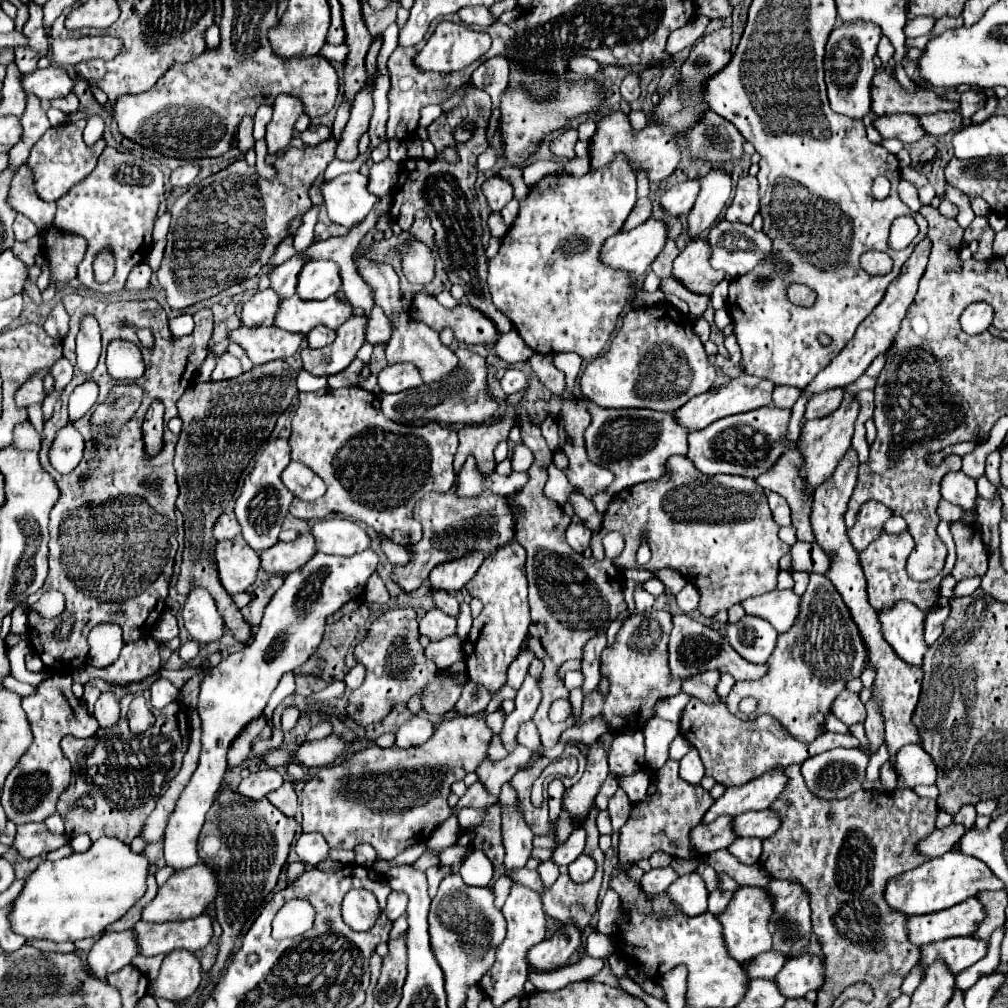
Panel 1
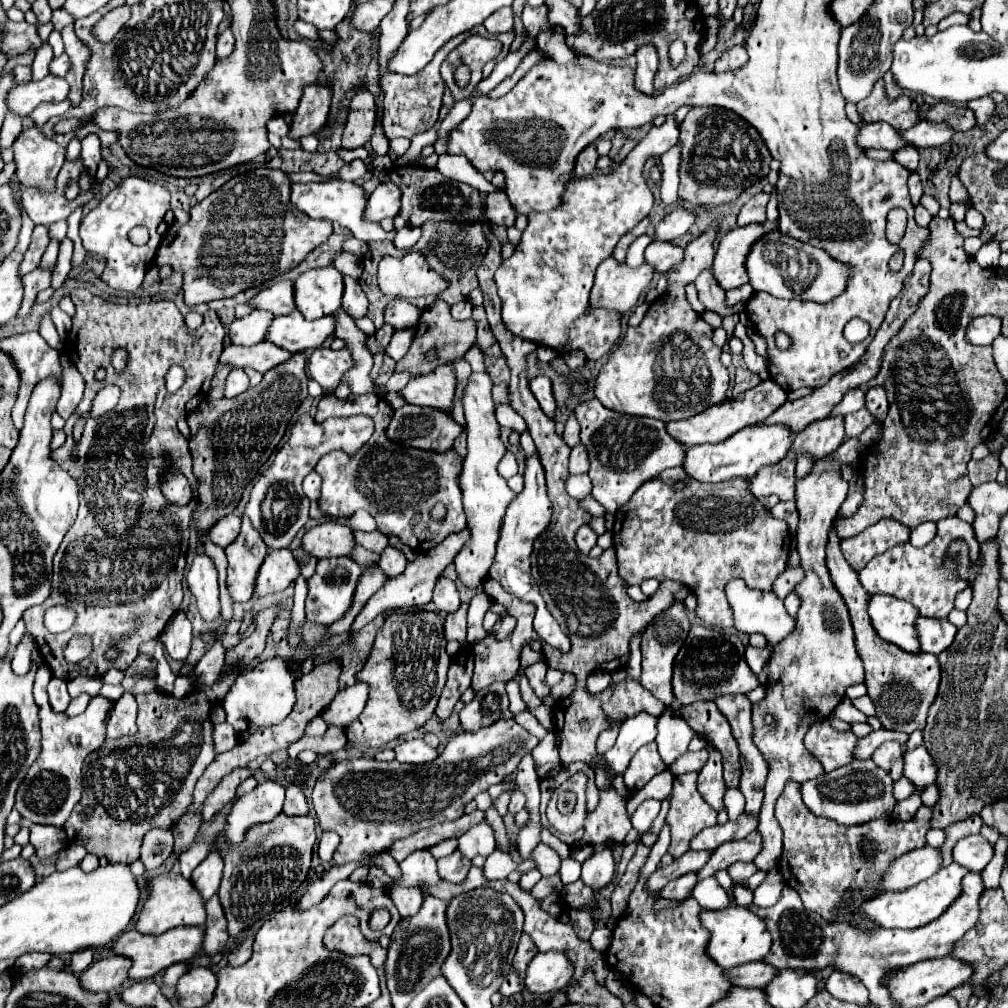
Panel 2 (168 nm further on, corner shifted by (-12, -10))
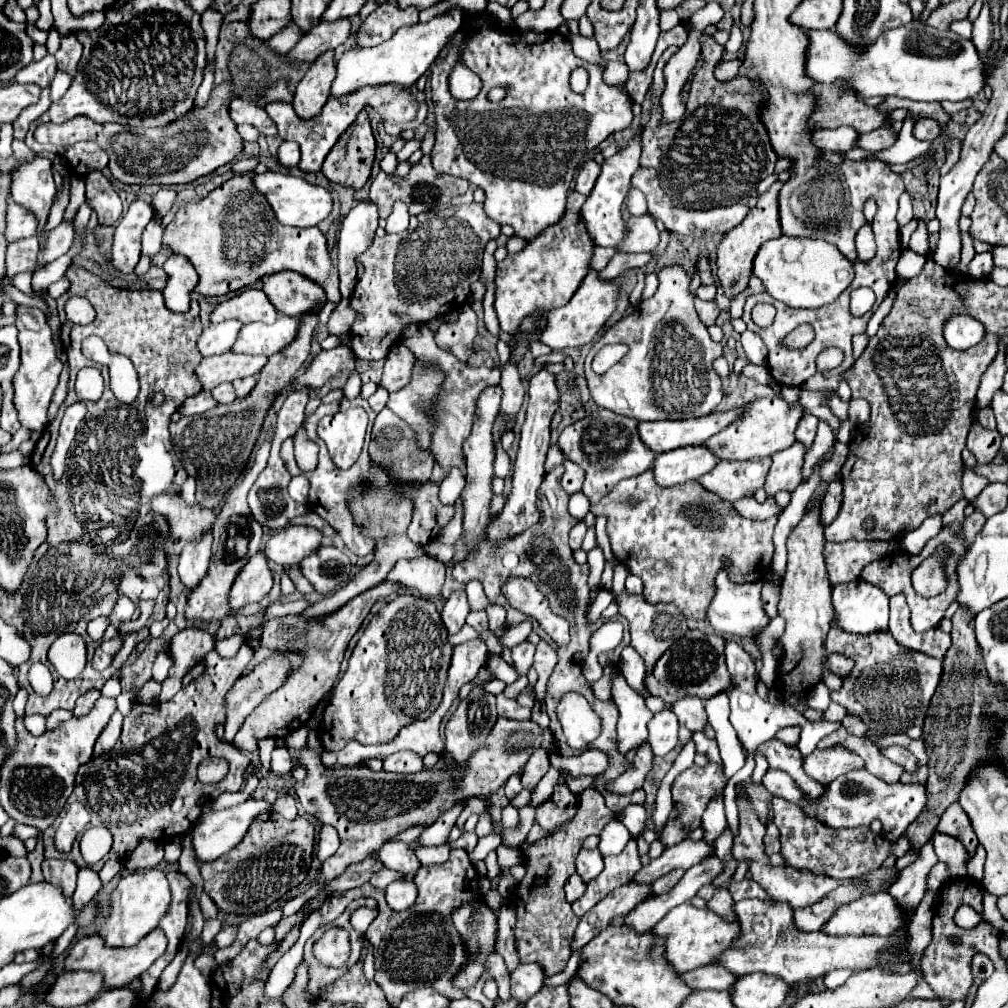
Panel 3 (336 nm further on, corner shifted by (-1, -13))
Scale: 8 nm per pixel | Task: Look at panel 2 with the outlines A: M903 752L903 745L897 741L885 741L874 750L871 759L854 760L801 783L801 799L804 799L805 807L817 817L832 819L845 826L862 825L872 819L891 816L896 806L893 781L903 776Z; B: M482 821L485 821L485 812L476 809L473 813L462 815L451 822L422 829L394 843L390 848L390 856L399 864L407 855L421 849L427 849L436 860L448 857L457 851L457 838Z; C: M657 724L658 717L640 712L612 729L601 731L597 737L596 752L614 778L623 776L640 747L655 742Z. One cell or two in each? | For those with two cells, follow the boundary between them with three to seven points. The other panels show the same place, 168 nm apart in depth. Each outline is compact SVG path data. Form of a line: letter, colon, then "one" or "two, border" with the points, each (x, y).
A: two, border (871, 757), (872, 761), (893, 780)
B: two, border (456, 838), (451, 837), (436, 842), (427, 850)
C: two, border (618, 725), (617, 735), (613, 744), (599, 756)

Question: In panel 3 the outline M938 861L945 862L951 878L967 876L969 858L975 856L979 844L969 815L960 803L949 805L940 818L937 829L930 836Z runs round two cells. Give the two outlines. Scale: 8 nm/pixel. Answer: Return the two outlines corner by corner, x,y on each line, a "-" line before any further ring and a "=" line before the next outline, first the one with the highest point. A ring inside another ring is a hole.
958,801
949,805
942,814
936,831
957,838
964,844
969,858
975,856
979,841
970,823
969,815
965,813
=
935,831
930,836
930,841
934,846
936,856
938,856
938,861
945,862
948,866
951,878
959,879
967,876
969,855
960,840
949,834

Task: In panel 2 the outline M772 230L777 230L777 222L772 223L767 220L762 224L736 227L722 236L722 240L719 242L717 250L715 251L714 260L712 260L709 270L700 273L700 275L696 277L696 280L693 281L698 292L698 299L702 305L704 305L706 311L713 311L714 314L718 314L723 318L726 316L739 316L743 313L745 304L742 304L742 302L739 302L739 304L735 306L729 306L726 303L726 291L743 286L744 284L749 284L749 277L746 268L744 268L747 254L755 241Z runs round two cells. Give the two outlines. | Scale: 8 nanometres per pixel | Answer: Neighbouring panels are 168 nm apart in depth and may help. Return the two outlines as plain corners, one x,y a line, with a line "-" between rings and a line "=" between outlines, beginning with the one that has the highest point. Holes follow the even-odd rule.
767,220
762,224
736,227
722,236
709,271
724,292
749,284
744,268
747,254
755,241
772,230
777,230
777,222
=
709,270
700,273
693,281
698,292
698,299
704,305
706,311
713,311
720,317
739,316
745,310
745,304
729,306
726,303
726,292
720,288
719,282
713,278

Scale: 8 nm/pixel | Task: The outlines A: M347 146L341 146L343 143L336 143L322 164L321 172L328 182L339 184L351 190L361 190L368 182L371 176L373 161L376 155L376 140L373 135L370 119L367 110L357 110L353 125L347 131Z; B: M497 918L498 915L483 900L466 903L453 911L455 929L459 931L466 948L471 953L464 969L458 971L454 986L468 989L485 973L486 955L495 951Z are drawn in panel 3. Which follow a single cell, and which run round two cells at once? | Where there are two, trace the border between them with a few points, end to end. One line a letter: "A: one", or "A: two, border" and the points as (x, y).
A: one
B: one

